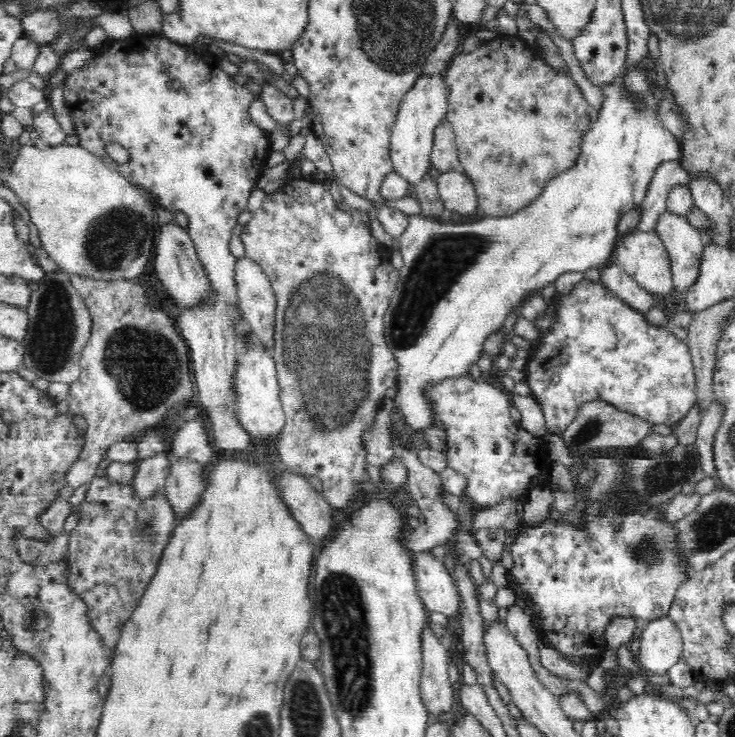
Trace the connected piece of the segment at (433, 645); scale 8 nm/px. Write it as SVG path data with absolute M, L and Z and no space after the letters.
M429 620L422 632L422 672L420 698L428 718L436 720L450 712L454 704L454 690L449 681L448 669L452 662L449 650L434 635Z

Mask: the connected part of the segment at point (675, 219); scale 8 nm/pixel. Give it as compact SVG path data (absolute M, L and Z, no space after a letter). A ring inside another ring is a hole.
M668 212L660 216L655 232L671 260L673 290L684 294L698 280L705 238L689 224L687 217Z

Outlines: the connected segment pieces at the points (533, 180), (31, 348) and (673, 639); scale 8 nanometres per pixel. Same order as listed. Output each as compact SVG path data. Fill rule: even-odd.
M498 35L472 52L455 55L444 71L450 89L445 118L455 134L464 174L475 185L478 209L487 216L514 215L529 206L554 178L574 168L586 132L596 122L596 111L572 78L556 74L534 48L515 35Z
M58 269L46 272L42 281L35 284L31 302L26 308L30 322L21 343L24 349L22 364L32 370L37 378L70 385L81 371L79 362L82 349L90 336L91 318L69 278L68 273Z
M670 617L648 622L641 628L638 665L644 672L668 675L669 669L682 658L682 644L680 629Z

